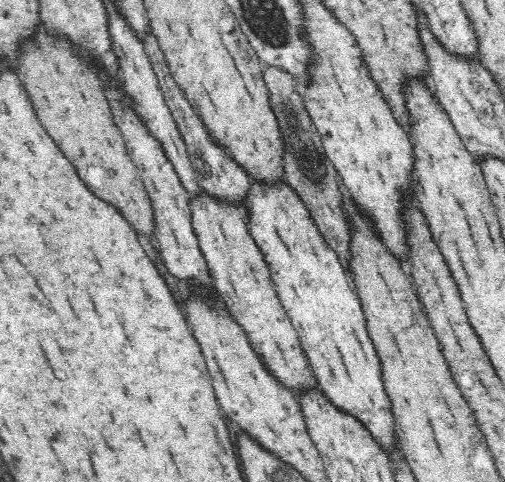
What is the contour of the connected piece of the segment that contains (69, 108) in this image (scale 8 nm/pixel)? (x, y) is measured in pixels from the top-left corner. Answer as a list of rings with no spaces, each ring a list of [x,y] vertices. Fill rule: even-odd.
[[[36,33],[34,41],[22,43],[24,51],[20,55],[20,73],[24,77],[30,101],[36,109],[36,115],[40,123],[46,127],[48,135],[58,143],[60,151],[74,163],[78,169],[80,179],[98,195],[100,199],[106,199],[110,205],[118,207],[118,211],[124,215],[124,219],[138,231],[144,233],[154,241],[154,214],[150,198],[146,192],[144,183],[140,177],[134,160],[129,156],[121,132],[113,121],[108,98],[106,98],[103,87],[92,68],[87,66],[85,59],[73,47],[73,43],[61,35],[51,33]]]

